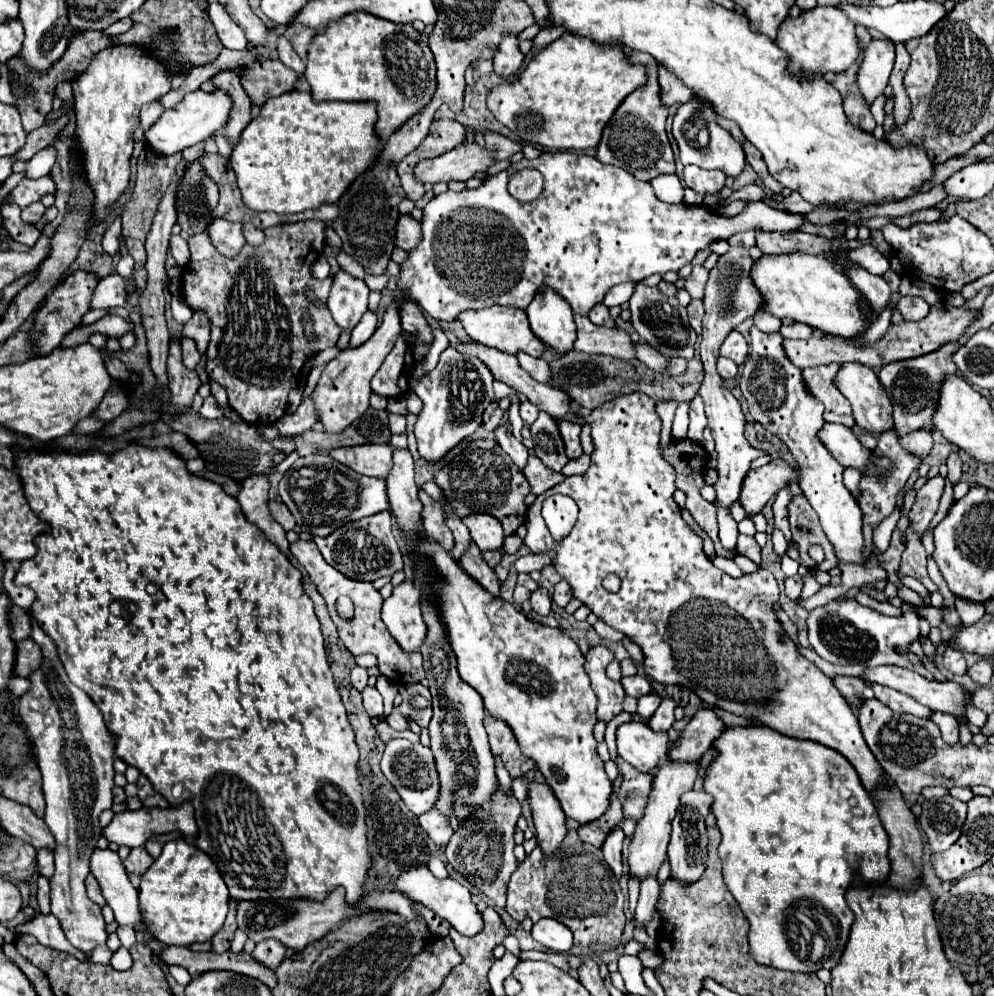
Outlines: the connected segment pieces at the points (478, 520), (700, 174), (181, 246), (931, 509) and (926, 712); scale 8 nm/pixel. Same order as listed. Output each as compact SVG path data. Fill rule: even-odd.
M475 514L475 516L465 516L463 522L471 530L471 540L481 550L501 550L503 548L505 530L499 524L499 520L495 520L495 516Z
M685 166L685 184L699 194L713 194L725 186L725 172L721 170L703 170L699 166Z
M171 236L169 246L171 246L171 254L175 256L177 264L179 264L179 266L185 266L187 260L189 260L189 248L187 248L187 242L185 242L185 240L175 240L175 236Z
M937 474L935 478L929 478L923 488L917 490L917 498L915 498L915 504L909 512L909 526L915 528L917 532L925 532L925 528L929 526L931 518L935 516L937 512L937 506L939 506L939 498L943 494L943 486L945 486L945 478L941 474Z
M871 684L871 688L875 692L875 698L881 700L885 706L889 706L893 712L913 714L917 718L931 718L931 714L933 714L933 710L929 710L927 706L919 704L917 700L911 700L911 696L901 694L893 688L887 688L887 686L881 686L881 684Z

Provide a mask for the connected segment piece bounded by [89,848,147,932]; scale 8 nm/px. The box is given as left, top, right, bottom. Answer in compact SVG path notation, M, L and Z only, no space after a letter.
M95 848L89 858L89 868L99 880L107 904L115 912L115 922L119 926L131 926L133 930L145 928L147 932L147 924L143 922L143 912L137 900L137 890L133 888L117 852Z

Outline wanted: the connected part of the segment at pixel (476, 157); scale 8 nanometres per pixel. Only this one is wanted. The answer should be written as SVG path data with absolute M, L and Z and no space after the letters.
M465 127L467 144L461 144L453 148L451 152L445 152L443 156L421 160L415 166L415 176L425 184L437 184L437 182L451 182L451 180L469 180L471 176L487 170L491 164L495 164L497 150L487 150L485 146L479 146L475 142L475 130Z

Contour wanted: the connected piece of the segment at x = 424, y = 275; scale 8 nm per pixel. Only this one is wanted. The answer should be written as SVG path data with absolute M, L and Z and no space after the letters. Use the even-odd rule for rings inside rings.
M545 152L543 156L535 158L535 160L521 160L519 164L511 164L509 170L503 170L495 176L489 176L479 188L465 188L463 192L443 192L443 194L437 194L433 196L433 200L423 208L423 222L421 222L421 230L423 230L423 240L419 244L419 248L411 250L409 252L409 258L405 264L401 264L401 274L399 274L399 280L397 280L397 286L405 292L405 298L417 302L429 316L433 318L439 318L443 322L451 322L451 320L457 320L457 316L463 312L463 310L469 310L469 308L485 308L485 306L493 306L493 304L503 304L503 306L513 306L513 308L527 308L527 304L533 300L535 292L541 290L541 286L549 286L553 288L557 294L561 294L573 308L573 312L577 314L587 314L595 304L603 302L605 294L609 288L613 288L615 284L621 284L621 282L637 282L637 280L645 280L647 276L651 274L665 274L669 270L679 270L683 268L685 264L689 264L695 254L703 248L707 248L713 240L727 240L731 234L735 232L743 232L743 230L755 230L755 228L761 228L761 230L767 230L767 232L773 232L773 230L779 230L779 232L789 232L789 230L799 230L803 224L807 224L809 220L803 216L803 214L793 214L793 212L785 212L785 210L777 210L777 208L771 208L767 206L765 202L751 202L739 216L733 216L733 218L727 218L727 216L719 216L715 214L713 210L709 210L707 206L689 206L689 204L665 204L661 200L655 198L653 194L653 188L649 186L649 182L641 182L641 180L635 180L635 176L631 176L629 172L625 172L623 168L619 166L611 166L611 164L603 164L599 162L595 156L587 156L587 154L575 154L575 152ZM521 168L537 168L543 176L545 176L545 190L543 194L529 202L529 204L523 204L523 202L517 202L515 198L509 196L507 192L507 182L509 182L509 176L515 174L517 170Z

